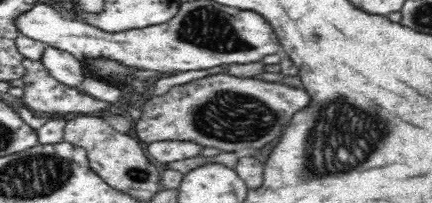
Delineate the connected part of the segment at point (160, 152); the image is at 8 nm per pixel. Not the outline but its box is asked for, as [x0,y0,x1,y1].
[146,140,203,165]

